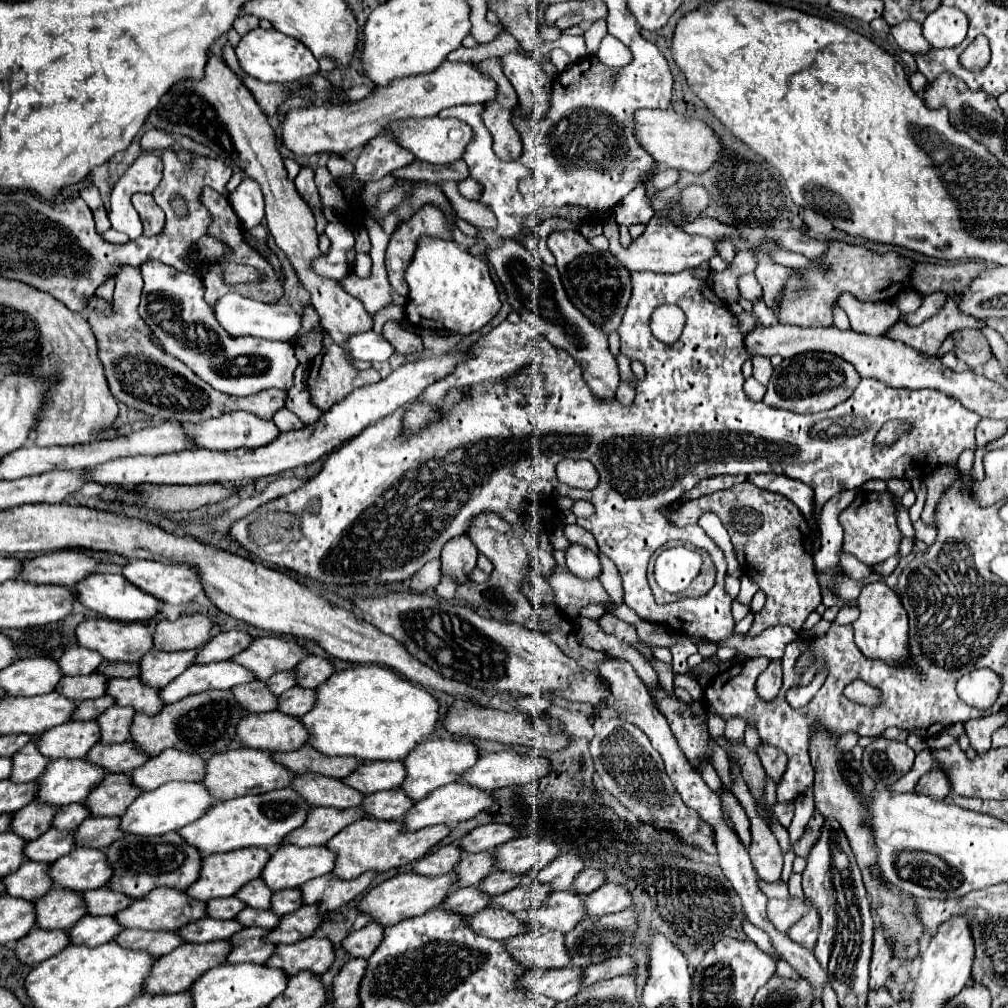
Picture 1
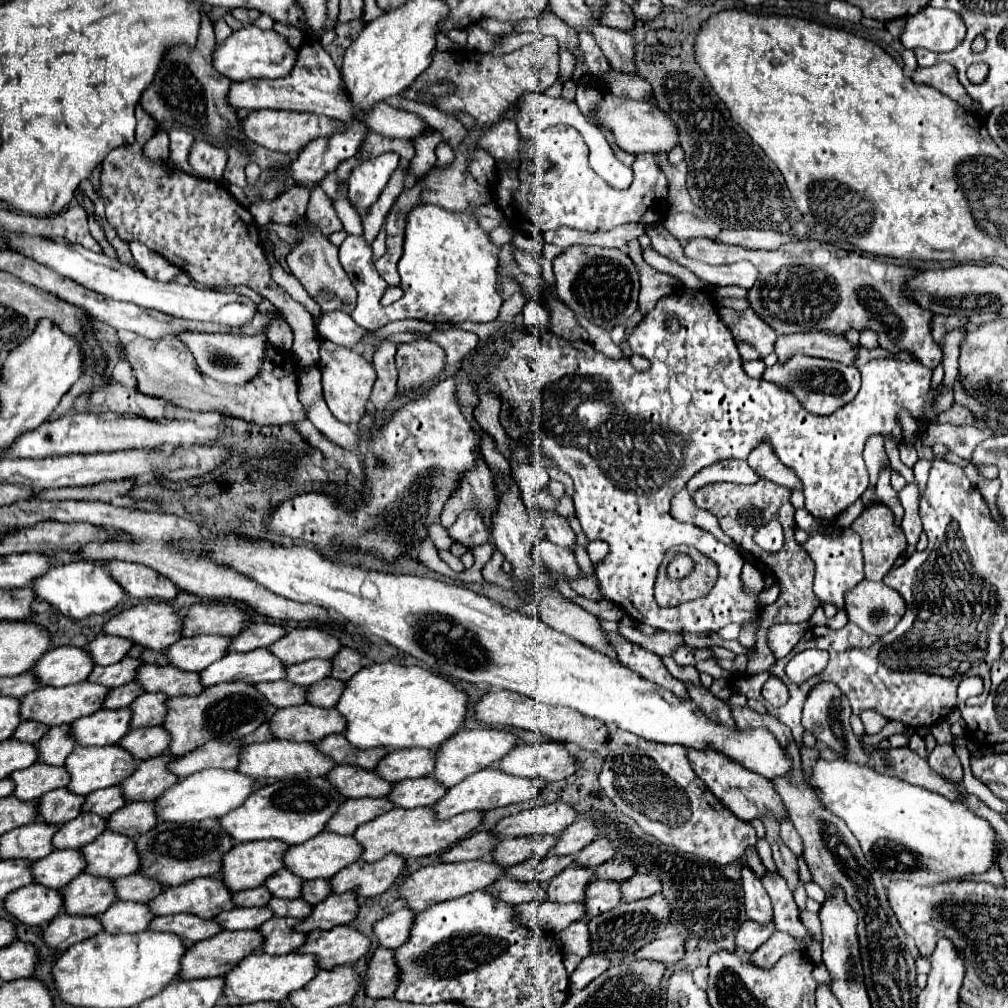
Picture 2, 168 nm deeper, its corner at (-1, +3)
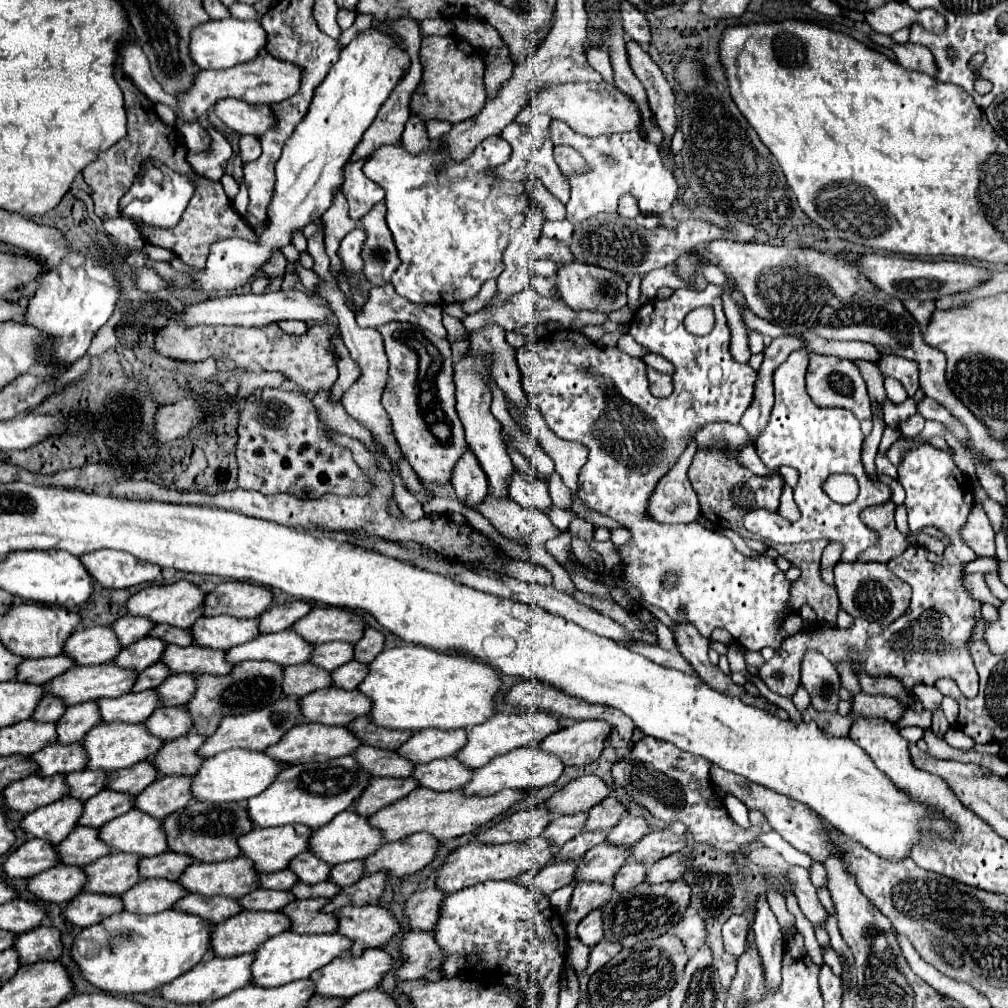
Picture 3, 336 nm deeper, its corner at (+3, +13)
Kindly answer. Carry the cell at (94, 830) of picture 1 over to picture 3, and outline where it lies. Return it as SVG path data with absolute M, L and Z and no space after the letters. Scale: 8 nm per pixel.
M164 776L156 778L144 792L134 798L134 808L162 820L170 812L184 808L190 802L190 776Z

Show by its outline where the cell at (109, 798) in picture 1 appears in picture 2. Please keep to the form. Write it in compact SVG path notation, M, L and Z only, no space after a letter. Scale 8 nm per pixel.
M162 754L150 760L142 760L138 770L122 782L126 802L140 802L140 800L154 800L158 794L166 792L168 786L174 786L180 778L166 770L166 762L176 758L174 754Z

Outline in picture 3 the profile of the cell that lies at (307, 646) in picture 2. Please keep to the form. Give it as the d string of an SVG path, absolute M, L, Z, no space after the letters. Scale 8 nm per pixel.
M314 606L294 626L296 634L304 636L310 644L324 644L332 640L354 644L362 638L364 622L360 616L340 608L318 608Z

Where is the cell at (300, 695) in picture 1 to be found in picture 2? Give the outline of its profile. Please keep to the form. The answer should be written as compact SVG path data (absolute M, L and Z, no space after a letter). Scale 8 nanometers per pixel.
M324 678L324 680L308 686L308 704L332 708L338 702L338 698L342 696L344 688L346 688L344 680Z

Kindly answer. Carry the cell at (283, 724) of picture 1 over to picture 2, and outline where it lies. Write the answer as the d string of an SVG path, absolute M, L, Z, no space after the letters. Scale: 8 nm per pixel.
M302 704L276 710L270 720L270 730L276 738L292 742L320 742L330 734L346 730L346 718L334 708Z

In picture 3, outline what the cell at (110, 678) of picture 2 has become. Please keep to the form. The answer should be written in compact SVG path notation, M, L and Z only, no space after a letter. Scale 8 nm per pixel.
M142 638L126 648L120 650L120 654L114 658L114 664L126 670L136 670L140 672L142 668L148 668L156 664L162 656L162 648L166 648L166 642L158 638Z

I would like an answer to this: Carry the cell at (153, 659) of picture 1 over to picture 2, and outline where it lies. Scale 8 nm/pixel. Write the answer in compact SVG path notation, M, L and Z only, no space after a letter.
M200 634L194 638L180 638L176 644L172 644L166 654L170 658L170 664L186 670L186 672L202 672L212 662L224 658L228 654L232 638L222 638L216 634Z

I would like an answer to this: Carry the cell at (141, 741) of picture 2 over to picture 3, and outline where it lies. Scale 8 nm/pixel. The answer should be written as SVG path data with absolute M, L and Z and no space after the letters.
M170 706L170 708L154 710L154 714L144 722L144 726L150 734L166 742L182 734L188 734L192 728L192 720L190 720L190 714L184 710L184 706L180 708Z

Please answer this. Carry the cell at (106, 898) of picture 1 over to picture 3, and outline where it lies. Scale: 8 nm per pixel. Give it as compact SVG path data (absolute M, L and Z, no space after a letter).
M164 852L154 858L142 858L138 862L142 878L164 878L176 880L188 864L194 860L186 860L186 856L174 856L174 852Z

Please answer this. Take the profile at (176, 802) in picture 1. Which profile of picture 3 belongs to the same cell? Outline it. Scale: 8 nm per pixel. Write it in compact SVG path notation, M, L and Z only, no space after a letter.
M226 750L218 756L206 758L200 766L200 770L192 778L190 792L194 800L200 802L240 802L248 800L250 796L256 796L258 792L266 790L270 782L274 782L274 776L278 774L278 766L282 770L282 764L272 760L270 756L264 756L264 752L246 752L246 750Z

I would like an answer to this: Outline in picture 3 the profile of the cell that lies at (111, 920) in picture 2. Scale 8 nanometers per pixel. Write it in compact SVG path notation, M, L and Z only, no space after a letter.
M152 878L152 880L142 880L142 882L134 884L120 898L122 898L126 912L158 914L158 912L168 910L182 896L184 896L184 892L182 892L182 888L178 888L176 882Z

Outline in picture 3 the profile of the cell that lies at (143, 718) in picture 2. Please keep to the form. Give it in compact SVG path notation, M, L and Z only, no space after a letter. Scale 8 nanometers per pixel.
M168 676L156 690L160 706L184 706L194 694L194 676Z

